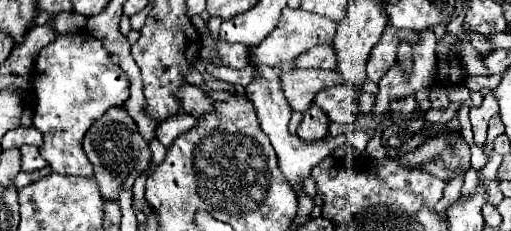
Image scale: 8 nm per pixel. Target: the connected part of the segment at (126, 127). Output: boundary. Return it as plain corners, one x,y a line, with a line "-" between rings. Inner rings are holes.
109,108
101,116
101,120
95,120
95,124
87,130
87,136
83,138
83,152
95,168
97,184
101,184
101,188
109,188
107,192
103,192
103,198
107,200
117,200
123,188
131,188
133,180
143,172
143,168
147,168
151,160
151,150
137,132
135,120
121,108
-
97,152
99,158
95,156

